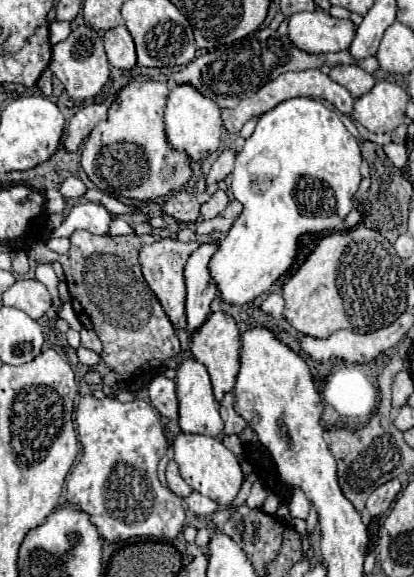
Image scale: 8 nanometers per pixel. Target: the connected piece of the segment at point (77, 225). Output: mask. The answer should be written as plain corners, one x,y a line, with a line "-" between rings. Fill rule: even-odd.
79,203
71,209
69,217
65,217
65,221
45,237
51,239
51,237
71,237
71,231
75,229
87,229
91,231
93,235
107,235
109,233
109,225
111,225
111,215
109,211
99,205
99,203

